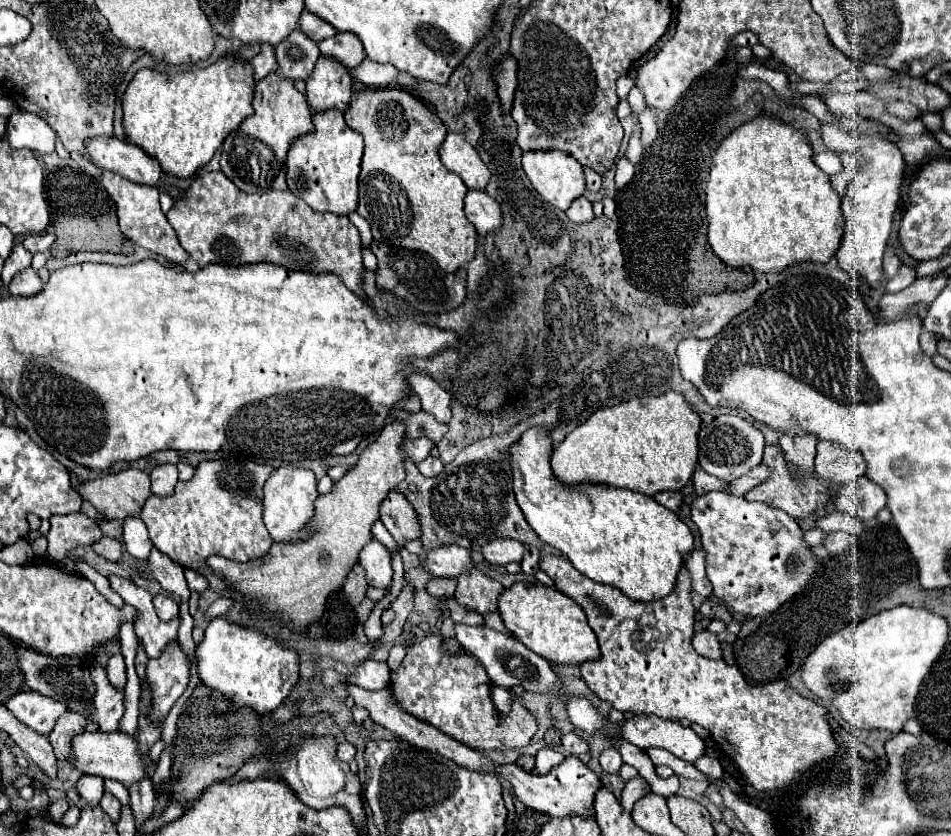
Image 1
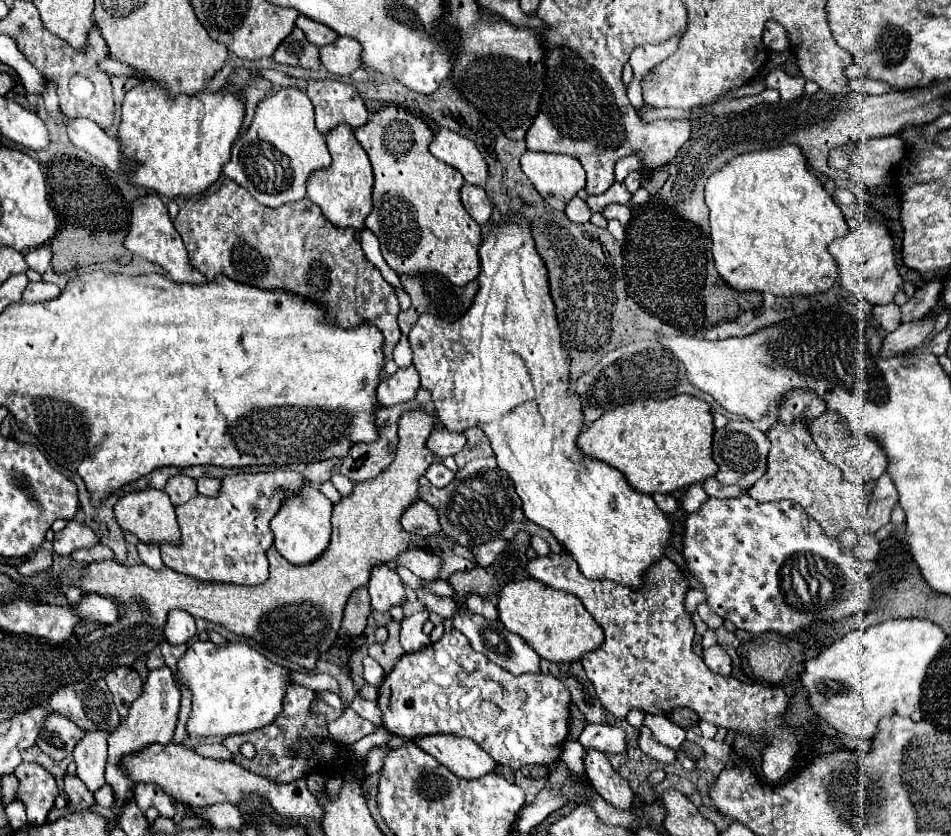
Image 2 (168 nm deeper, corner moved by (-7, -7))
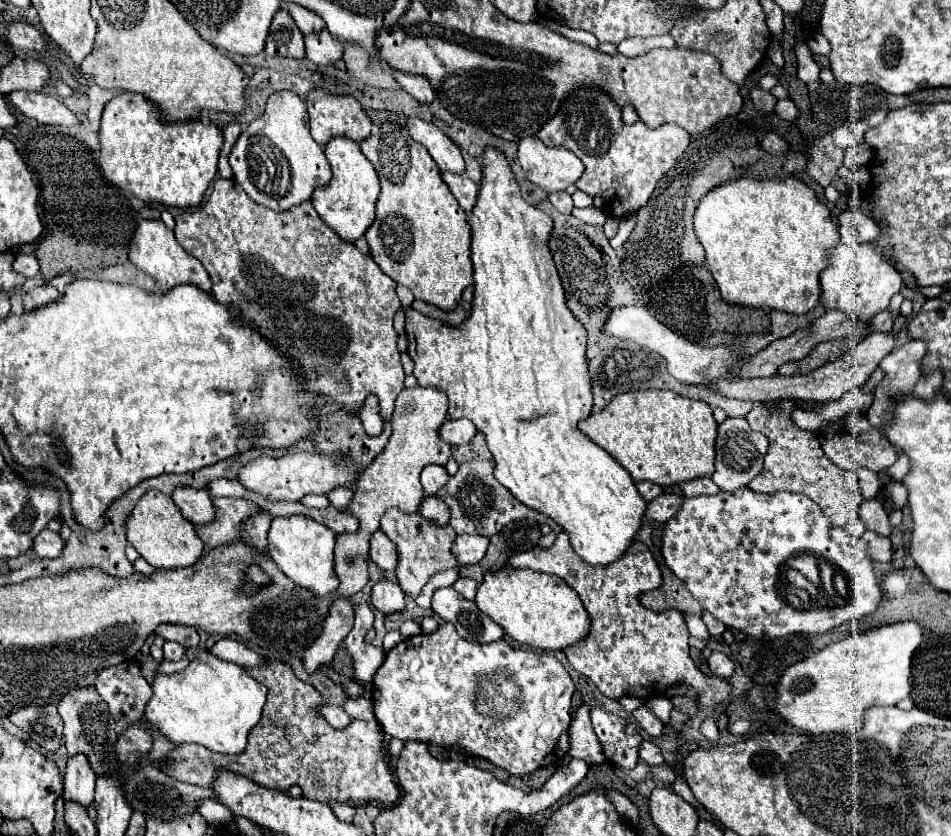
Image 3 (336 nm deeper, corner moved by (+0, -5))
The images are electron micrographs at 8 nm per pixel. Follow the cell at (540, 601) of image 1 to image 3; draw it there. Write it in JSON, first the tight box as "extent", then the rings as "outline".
{"extent":[476,568,590,650],"outline":[[[502,568],[488,572],[478,586],[476,606],[488,614],[498,626],[504,628],[518,644],[540,650],[566,650],[568,646],[584,640],[590,630],[590,616],[578,598],[578,594],[558,576],[542,574],[534,570]]]}

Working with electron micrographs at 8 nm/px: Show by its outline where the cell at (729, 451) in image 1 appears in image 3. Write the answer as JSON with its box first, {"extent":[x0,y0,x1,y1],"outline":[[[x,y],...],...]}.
{"extent":[712,418,768,490],"outline":[[[726,418],[718,426],[718,438],[716,438],[716,472],[712,474],[712,480],[722,490],[738,490],[746,486],[760,470],[762,462],[768,450],[768,440],[762,432],[754,432],[744,418]]]}

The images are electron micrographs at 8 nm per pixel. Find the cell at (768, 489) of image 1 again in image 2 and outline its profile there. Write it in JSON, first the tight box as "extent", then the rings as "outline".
{"extent":[747,420,863,536],"outline":[[[795,420],[793,424],[777,422],[769,428],[767,438],[771,440],[767,472],[747,490],[747,494],[757,502],[773,502],[781,498],[799,502],[805,512],[823,526],[825,534],[837,536],[839,532],[843,532],[849,526],[847,514],[863,502],[863,486],[847,482],[843,478],[843,472],[821,456],[805,420]]]}

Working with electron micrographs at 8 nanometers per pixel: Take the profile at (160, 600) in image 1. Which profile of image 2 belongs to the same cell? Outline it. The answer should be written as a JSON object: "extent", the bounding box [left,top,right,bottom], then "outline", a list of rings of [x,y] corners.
{"extent":[165,610,197,646],"outline":[[[173,610],[169,612],[169,620],[165,624],[165,640],[173,646],[177,644],[185,644],[189,640],[193,640],[197,634],[197,626],[195,626],[195,618],[189,616],[187,612],[181,610]]]}

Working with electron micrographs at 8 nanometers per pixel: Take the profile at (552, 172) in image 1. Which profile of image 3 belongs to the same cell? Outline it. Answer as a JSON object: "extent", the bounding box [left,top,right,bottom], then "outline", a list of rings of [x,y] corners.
{"extent":[518,138,584,194],"outline":[[[538,138],[520,140],[518,160],[526,178],[546,194],[566,190],[584,172],[584,164],[576,154],[566,148],[548,148]]]}

